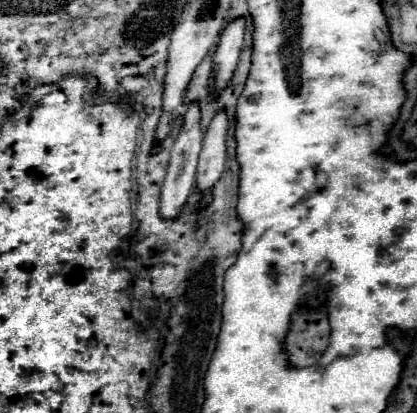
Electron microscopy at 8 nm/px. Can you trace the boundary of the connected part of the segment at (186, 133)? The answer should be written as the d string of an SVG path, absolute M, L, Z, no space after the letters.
M189 104L187 110L183 112L185 124L171 148L171 160L169 160L169 168L167 168L167 176L161 188L161 208L159 214L163 220L175 220L179 218L179 214L185 210L187 198L191 196L193 188L195 188L195 172L197 172L197 158L201 152L201 140L203 140L203 132L199 126L199 106L197 104Z

